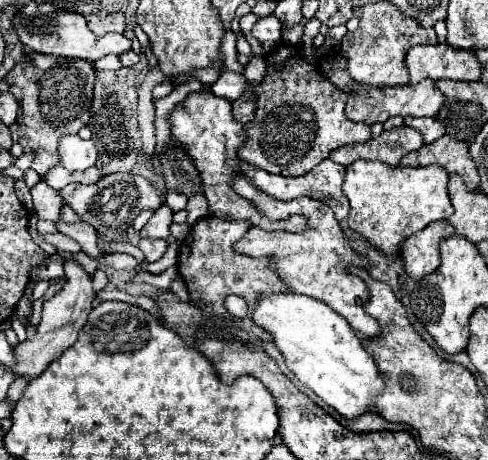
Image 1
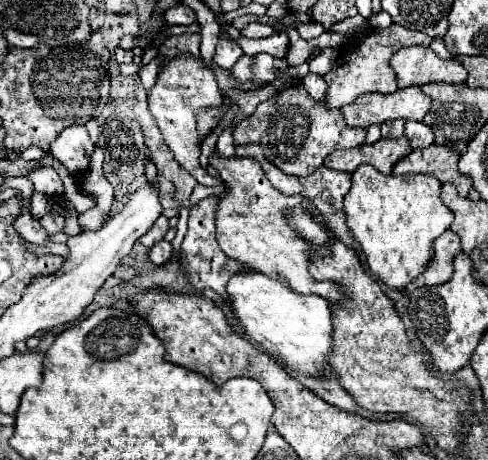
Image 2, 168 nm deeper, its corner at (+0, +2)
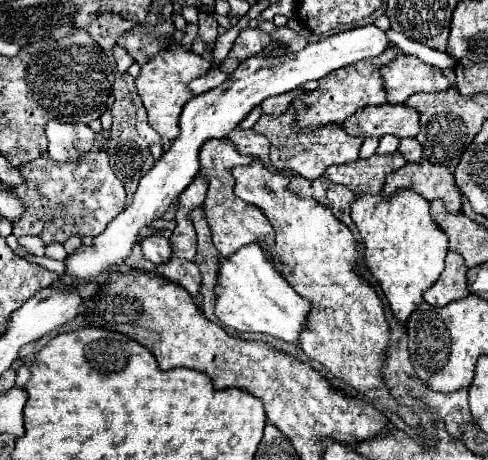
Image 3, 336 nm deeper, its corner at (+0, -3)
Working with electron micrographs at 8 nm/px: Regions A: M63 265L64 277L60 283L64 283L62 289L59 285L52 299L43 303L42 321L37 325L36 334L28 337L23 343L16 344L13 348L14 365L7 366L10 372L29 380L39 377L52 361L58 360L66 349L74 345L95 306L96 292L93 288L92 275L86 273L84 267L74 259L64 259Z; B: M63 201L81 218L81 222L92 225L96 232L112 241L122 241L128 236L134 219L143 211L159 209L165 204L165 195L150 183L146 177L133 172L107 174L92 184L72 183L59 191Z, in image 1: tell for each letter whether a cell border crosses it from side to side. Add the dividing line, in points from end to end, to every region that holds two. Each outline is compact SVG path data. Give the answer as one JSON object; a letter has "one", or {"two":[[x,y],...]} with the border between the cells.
{"A":"one","B":"one"}

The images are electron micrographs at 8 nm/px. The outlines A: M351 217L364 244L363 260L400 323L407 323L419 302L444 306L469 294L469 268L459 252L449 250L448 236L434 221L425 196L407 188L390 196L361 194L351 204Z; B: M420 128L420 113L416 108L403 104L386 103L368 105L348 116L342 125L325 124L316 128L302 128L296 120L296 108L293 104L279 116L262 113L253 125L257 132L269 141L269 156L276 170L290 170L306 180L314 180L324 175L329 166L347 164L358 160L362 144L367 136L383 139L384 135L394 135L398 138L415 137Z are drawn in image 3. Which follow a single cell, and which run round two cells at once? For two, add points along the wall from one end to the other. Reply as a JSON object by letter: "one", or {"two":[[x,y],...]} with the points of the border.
{"A":{"two":[[449,250],[445,255],[444,266],[439,275],[421,294],[423,300]]},"B":{"two":[[341,125],[347,133],[364,137]]}}

